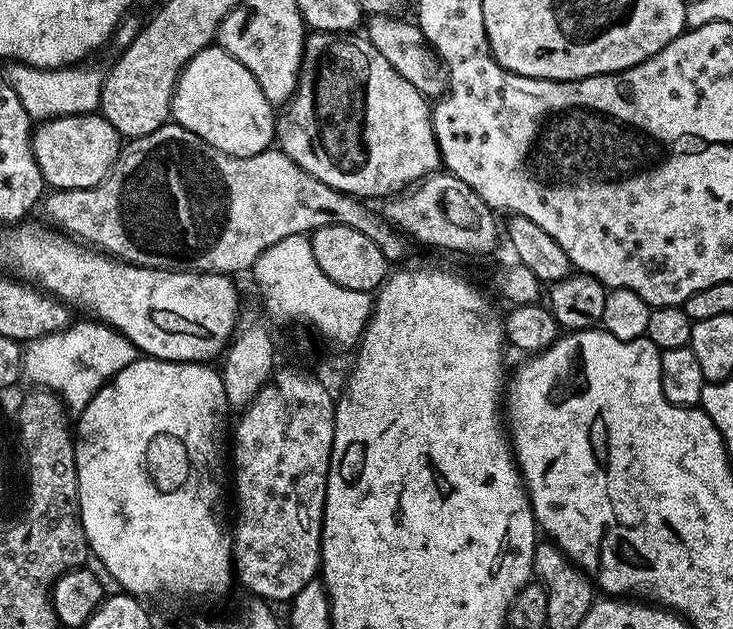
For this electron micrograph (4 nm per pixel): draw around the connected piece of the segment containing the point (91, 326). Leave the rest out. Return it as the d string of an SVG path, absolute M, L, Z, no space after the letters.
M84 318L81 324L69 323L62 332L29 340L23 350L23 379L29 380L37 389L56 393L72 414L84 412L100 387L138 358L138 350L130 338L92 318Z

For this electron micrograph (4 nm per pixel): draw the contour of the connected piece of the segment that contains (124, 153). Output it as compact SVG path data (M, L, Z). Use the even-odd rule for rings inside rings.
M169 122L163 124L158 130L154 130L154 134L146 134L145 136L129 139L123 145L120 156L116 159L116 165L113 166L107 178L98 186L49 191L43 197L42 209L44 208L45 216L43 219L55 225L65 236L71 236L73 240L89 245L105 256L119 258L126 264L137 264L143 268L157 268L167 272L222 272L225 274L237 274L236 272L247 273L251 270L254 262L258 262L258 258L263 252L270 250L270 246L274 246L291 236L303 237L305 234L311 234L318 228L325 228L328 224L350 226L354 230L366 234L366 238L370 238L374 242L374 246L378 246L378 250L382 250L382 254L390 262L402 259L408 252L409 241L397 229L393 228L377 209L375 212L374 209L367 208L364 204L367 203L361 197L347 196L344 192L339 192L330 186L326 186L326 182L318 182L318 178L314 178L314 174L306 174L306 170L302 170L302 166L298 166L298 162L294 162L294 158L290 158L285 152L280 151L279 147L270 147L265 152L259 152L253 156L226 154L222 150L210 146L210 142L198 138L198 134L186 130L180 124Z

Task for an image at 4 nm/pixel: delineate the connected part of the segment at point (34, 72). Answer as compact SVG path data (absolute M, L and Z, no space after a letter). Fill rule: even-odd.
M12 62L7 65L6 75L29 120L43 122L59 116L86 116L99 109L105 73L96 68L84 67L88 66L35 68L29 64Z

